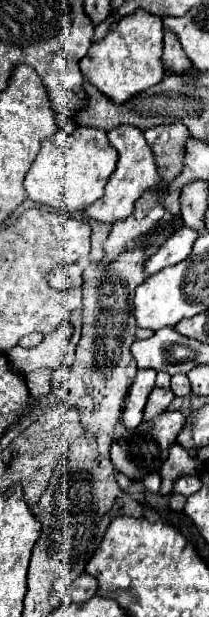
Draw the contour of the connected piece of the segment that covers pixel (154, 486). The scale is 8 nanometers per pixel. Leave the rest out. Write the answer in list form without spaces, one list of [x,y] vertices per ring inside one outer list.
[[[148,474],[148,476],[135,479],[134,481],[142,482],[146,489],[152,493],[158,493],[160,490],[161,478],[159,474]]]

